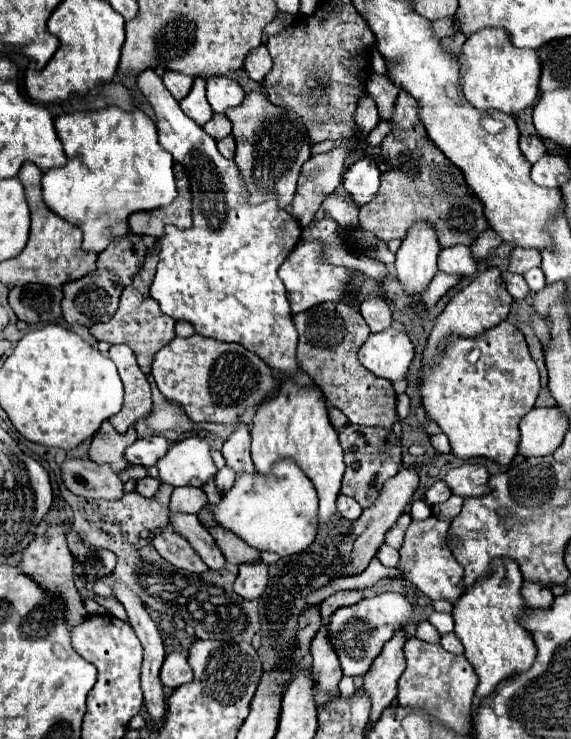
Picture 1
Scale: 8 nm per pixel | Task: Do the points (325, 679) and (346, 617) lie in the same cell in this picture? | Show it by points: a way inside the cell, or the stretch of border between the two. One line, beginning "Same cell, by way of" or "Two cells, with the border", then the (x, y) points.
Two cells, with the border (326, 623), (328, 625), (331, 643), (333, 644), (334, 650), (336, 651), (338, 658), (340, 659), (341, 671), (343, 671), (343, 675)

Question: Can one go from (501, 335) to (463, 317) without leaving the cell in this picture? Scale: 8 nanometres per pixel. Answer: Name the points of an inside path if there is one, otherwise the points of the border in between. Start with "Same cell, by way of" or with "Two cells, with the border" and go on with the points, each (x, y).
Two cells, with the border (453, 336), (458, 335), (471, 338), (507, 321)

